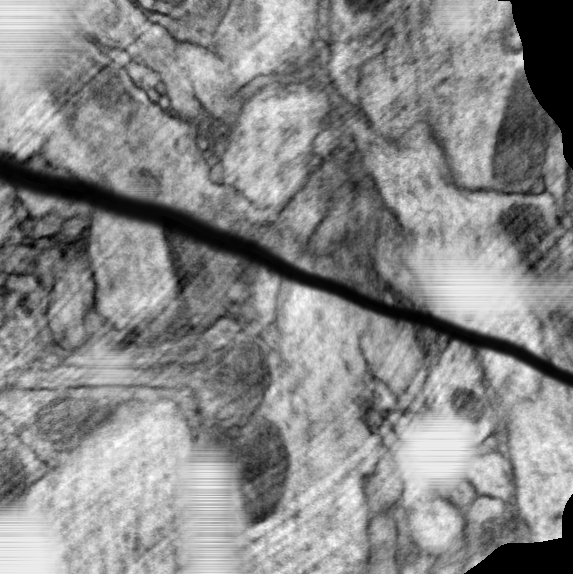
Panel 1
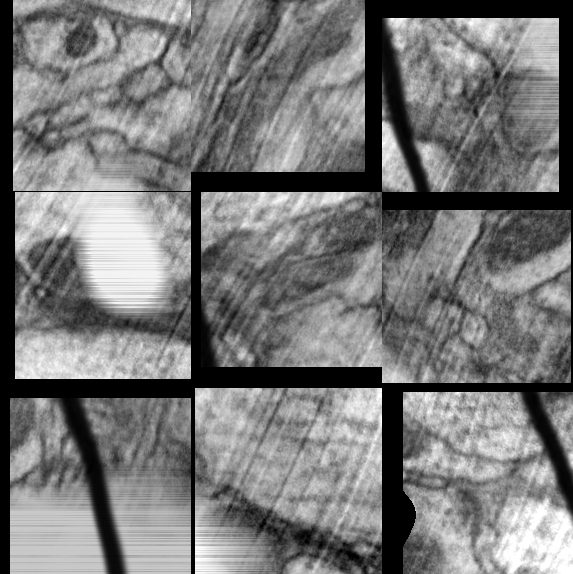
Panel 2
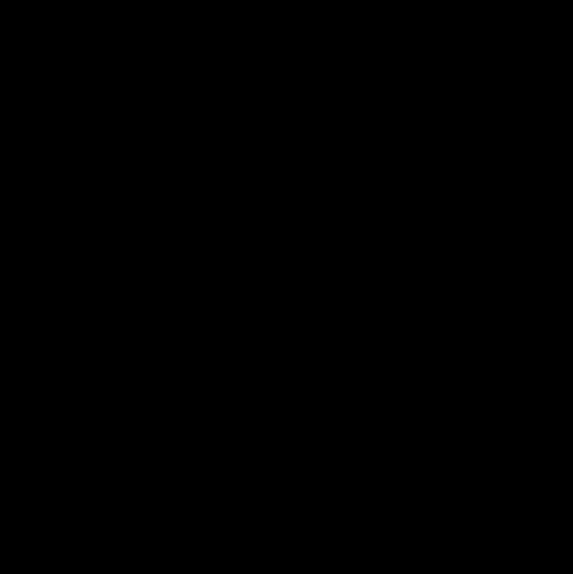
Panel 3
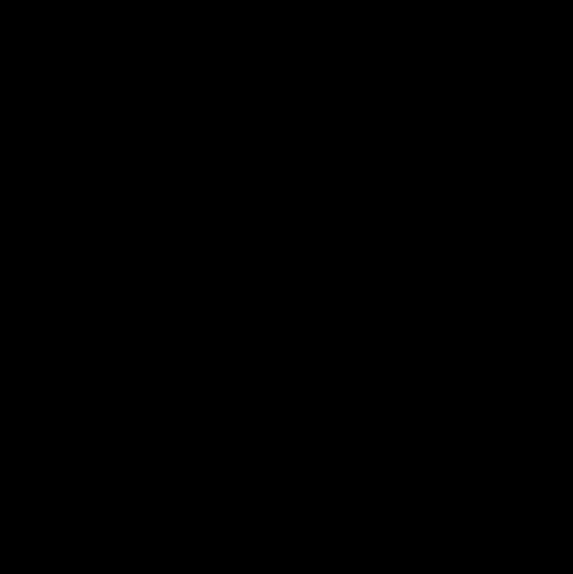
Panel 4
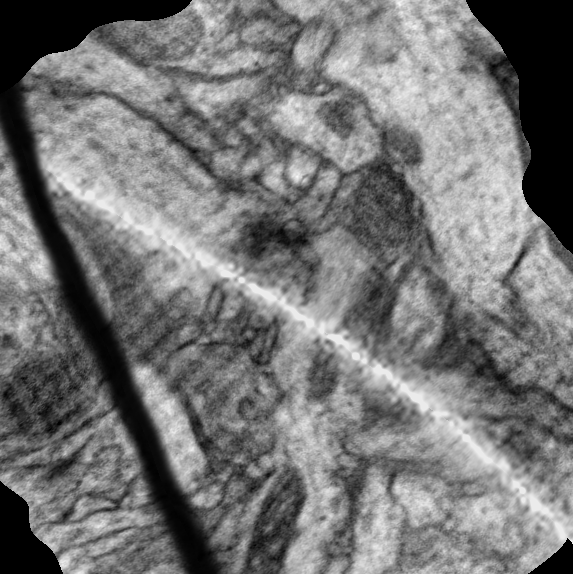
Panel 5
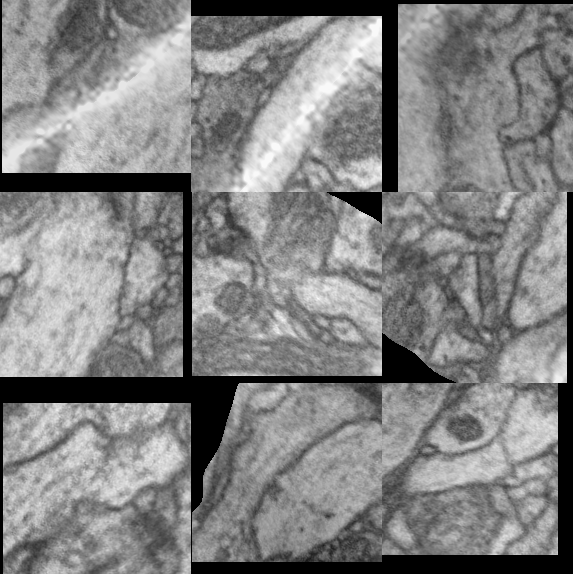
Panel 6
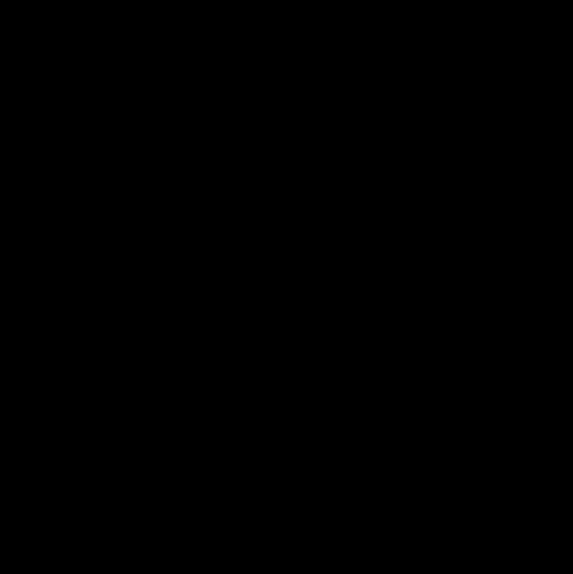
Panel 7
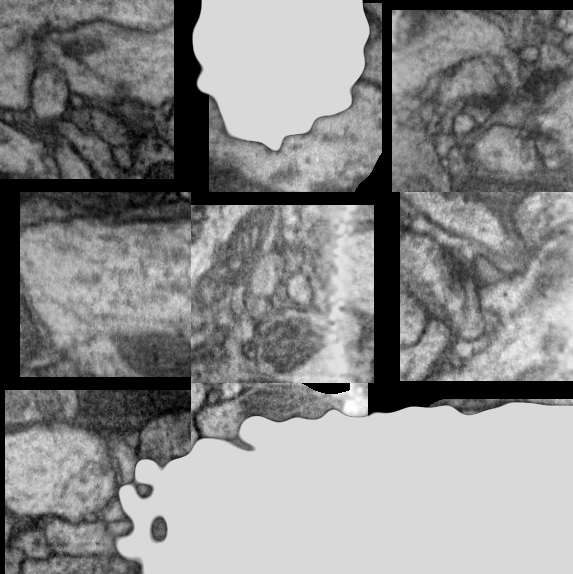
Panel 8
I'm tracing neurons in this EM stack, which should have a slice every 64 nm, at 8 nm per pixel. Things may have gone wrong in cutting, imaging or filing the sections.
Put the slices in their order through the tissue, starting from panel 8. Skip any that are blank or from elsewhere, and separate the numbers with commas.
8, 5, 1, 2, 6

